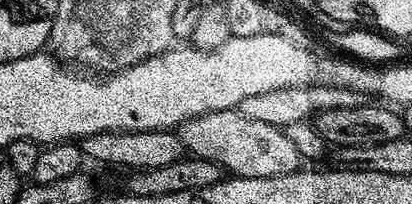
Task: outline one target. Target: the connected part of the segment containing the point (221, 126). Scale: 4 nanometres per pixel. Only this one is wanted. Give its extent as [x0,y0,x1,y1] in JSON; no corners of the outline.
[178,108,302,179]

